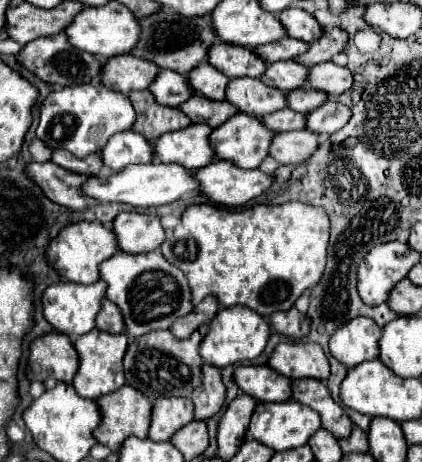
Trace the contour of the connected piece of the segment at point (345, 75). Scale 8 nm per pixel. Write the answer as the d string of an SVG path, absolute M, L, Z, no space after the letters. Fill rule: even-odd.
M322 62L308 68L306 84L326 94L342 94L352 86L352 72L332 62Z

